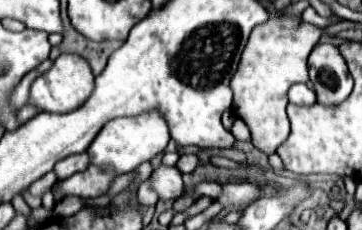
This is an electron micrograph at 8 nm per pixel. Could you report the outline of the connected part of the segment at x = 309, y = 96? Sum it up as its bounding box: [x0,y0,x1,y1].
[289,84,315,106]

